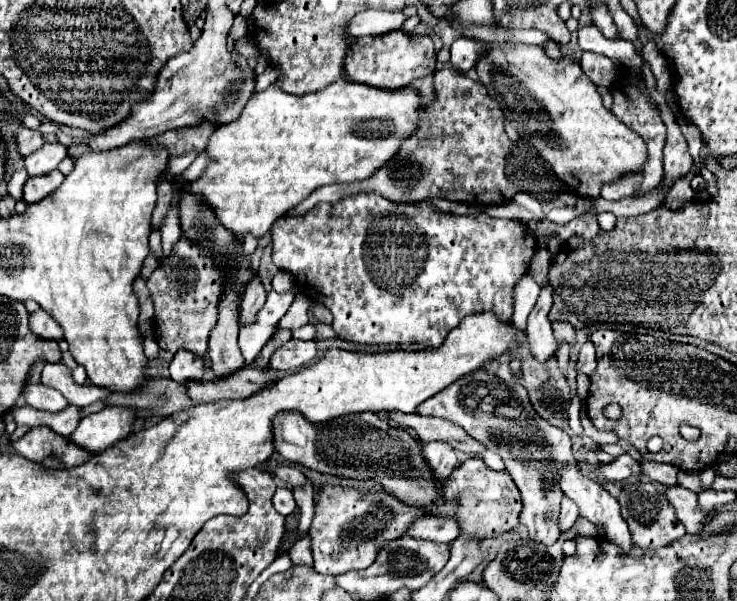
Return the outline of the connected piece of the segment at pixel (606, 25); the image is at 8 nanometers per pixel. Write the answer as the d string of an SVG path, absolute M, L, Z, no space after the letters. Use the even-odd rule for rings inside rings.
M602 1L594 3L592 9L590 9L590 19L606 39L620 39L620 33L618 33L616 25L614 25L614 19L612 19L606 3L602 3Z

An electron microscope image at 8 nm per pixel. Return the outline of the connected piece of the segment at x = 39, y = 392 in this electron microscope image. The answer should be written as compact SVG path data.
M42 383L28 385L24 389L24 399L26 399L26 405L30 405L34 409L40 409L40 411L48 411L48 413L56 413L56 411L62 411L64 407L68 407L68 403L60 395L60 391L50 389Z

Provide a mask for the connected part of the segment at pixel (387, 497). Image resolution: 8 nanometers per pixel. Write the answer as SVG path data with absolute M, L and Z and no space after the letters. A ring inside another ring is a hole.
M324 483L318 487L314 519L312 519L312 525L308 531L310 541L312 541L310 549L314 555L314 569L318 573L344 573L346 569L366 569L374 563L374 559L382 547L386 547L392 539L402 537L410 529L410 525L418 517L424 517L424 515L430 515L430 511L424 507L410 507L384 489L364 493L354 487L340 487L340 485L336 487L332 483Z

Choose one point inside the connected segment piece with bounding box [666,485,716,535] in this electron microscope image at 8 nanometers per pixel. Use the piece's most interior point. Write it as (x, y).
(685, 502)

